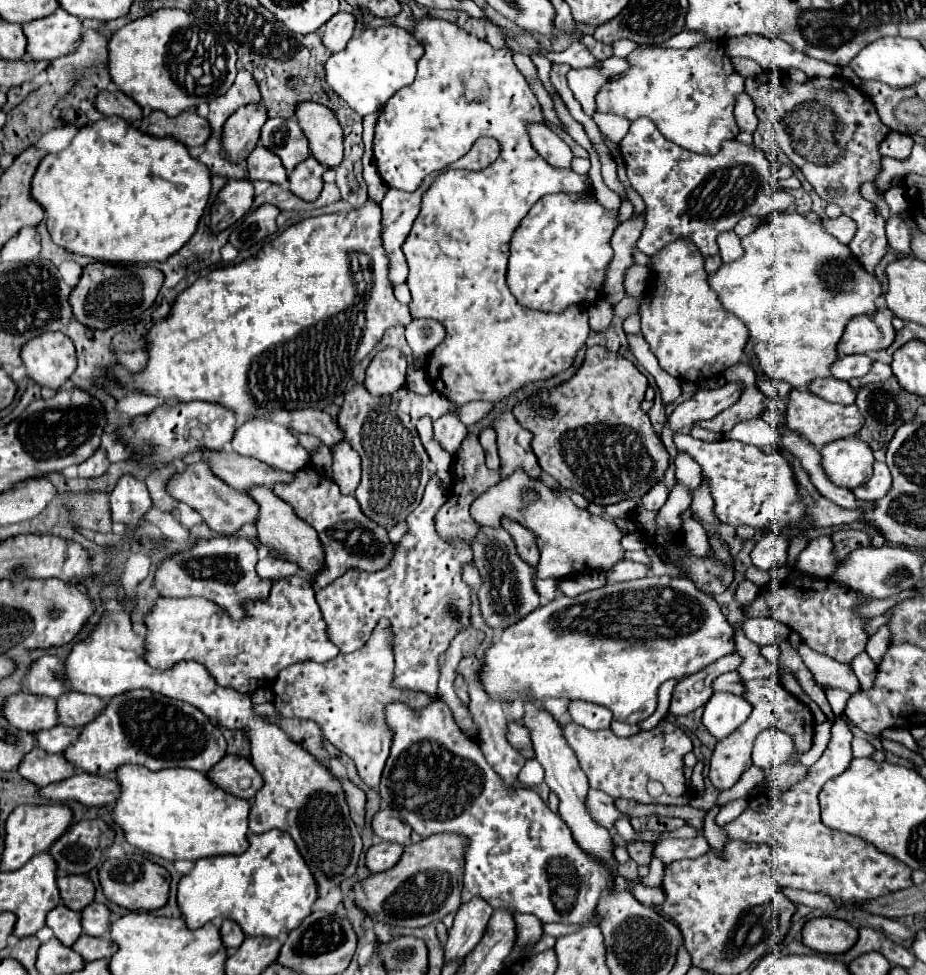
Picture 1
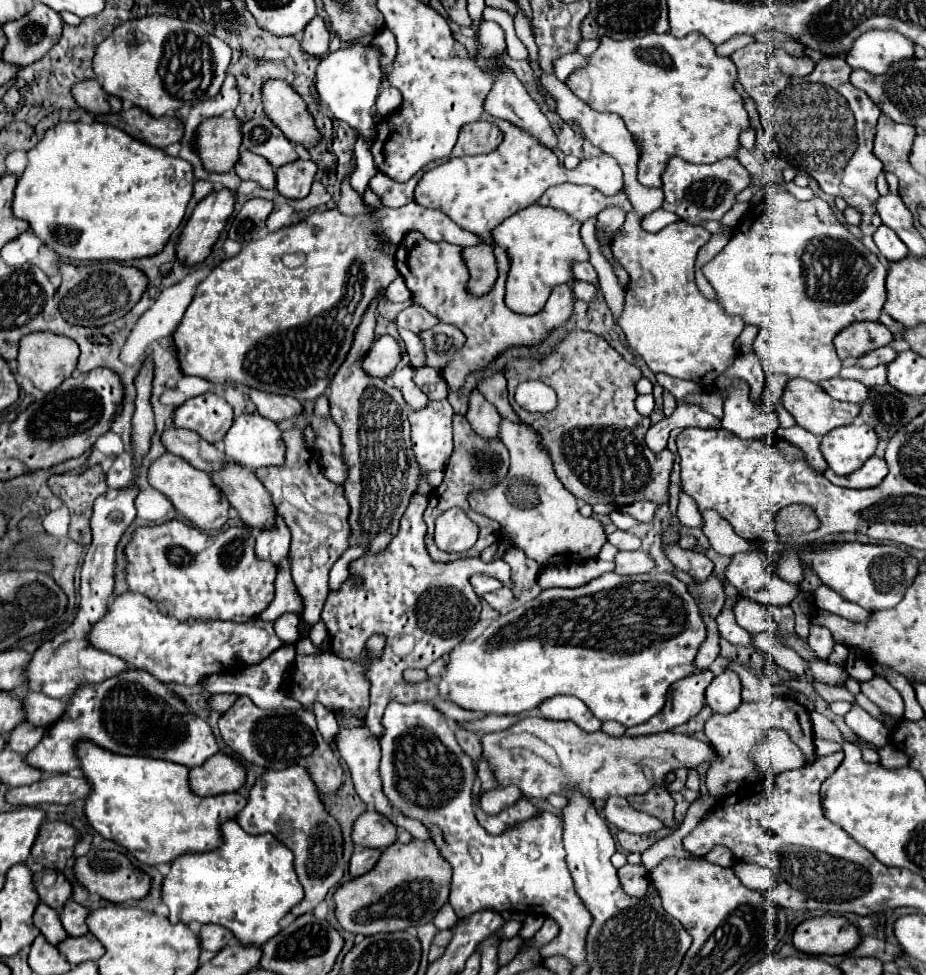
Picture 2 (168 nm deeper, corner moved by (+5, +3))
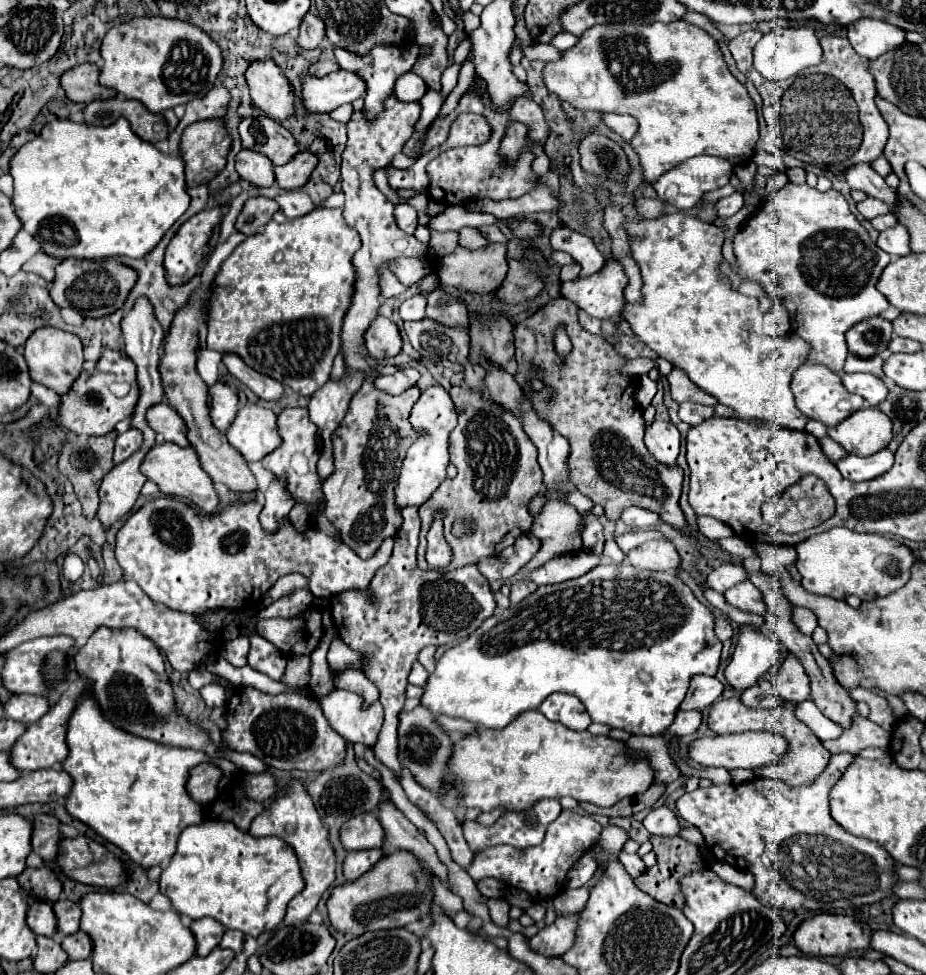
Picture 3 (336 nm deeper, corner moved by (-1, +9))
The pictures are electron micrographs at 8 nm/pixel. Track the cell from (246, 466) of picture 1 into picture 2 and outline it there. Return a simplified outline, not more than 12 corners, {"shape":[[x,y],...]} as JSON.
{"shape":[[172,426],[160,440],[168,452],[204,472],[222,468],[218,452],[192,430]]}

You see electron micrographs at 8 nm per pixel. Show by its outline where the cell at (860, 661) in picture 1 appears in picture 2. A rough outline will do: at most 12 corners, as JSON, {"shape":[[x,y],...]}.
{"shape":[[884,678],[864,682],[862,694],[882,712],[904,716],[904,700]]}

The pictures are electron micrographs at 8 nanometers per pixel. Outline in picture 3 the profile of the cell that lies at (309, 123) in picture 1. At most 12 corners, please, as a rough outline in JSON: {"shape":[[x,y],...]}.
{"shape":[[274,64],[246,70],[252,102],[284,122],[294,114],[294,86]]}

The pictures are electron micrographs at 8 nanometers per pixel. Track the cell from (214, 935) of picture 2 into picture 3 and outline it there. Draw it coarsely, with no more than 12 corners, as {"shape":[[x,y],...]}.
{"shape":[[214,918],[194,920],[196,954],[208,956],[226,928]]}

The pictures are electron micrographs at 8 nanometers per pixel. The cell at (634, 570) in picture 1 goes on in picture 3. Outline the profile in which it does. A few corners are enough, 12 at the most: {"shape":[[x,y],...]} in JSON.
{"shape":[[650,540],[630,550],[632,566],[670,570],[680,564],[672,542]]}

